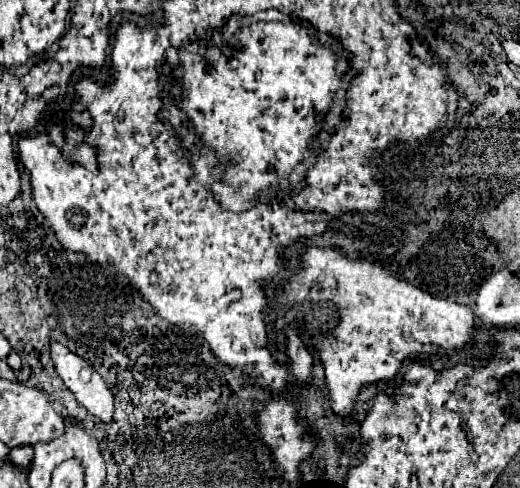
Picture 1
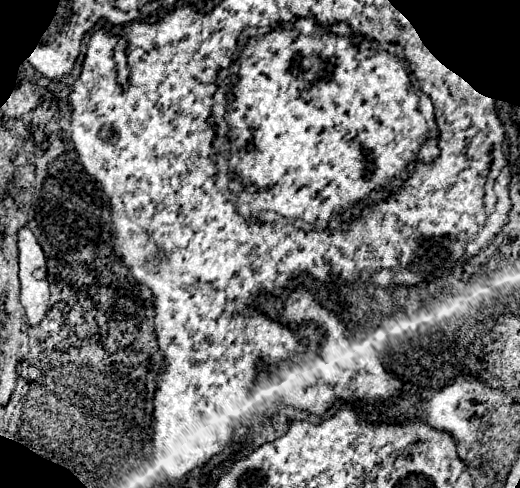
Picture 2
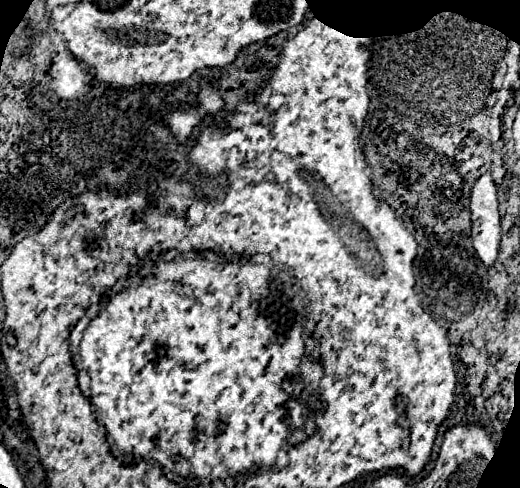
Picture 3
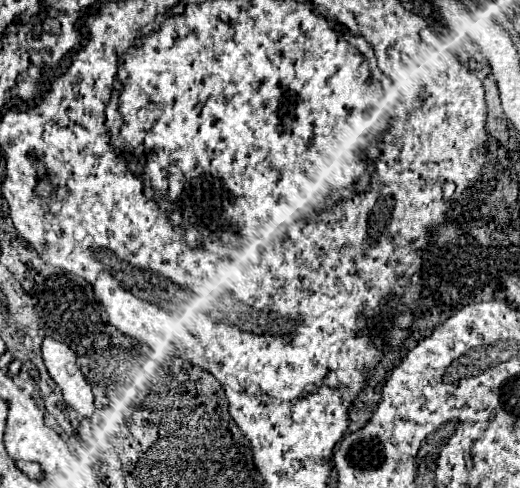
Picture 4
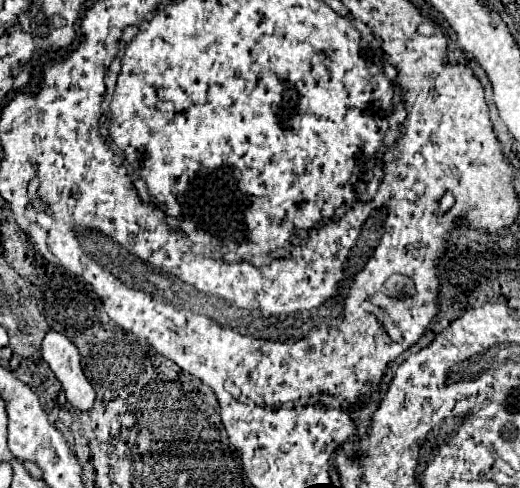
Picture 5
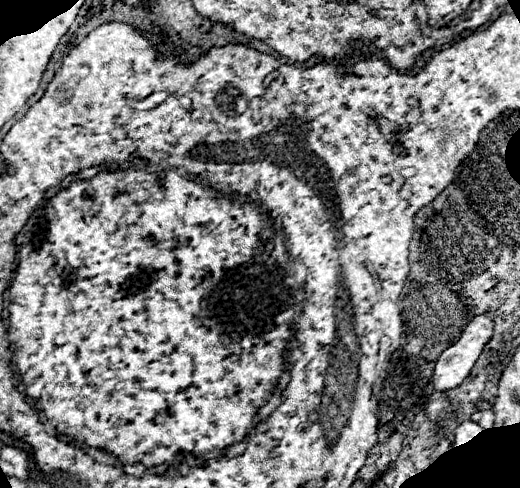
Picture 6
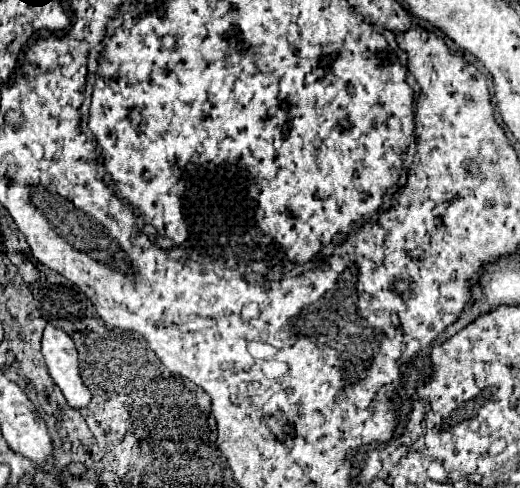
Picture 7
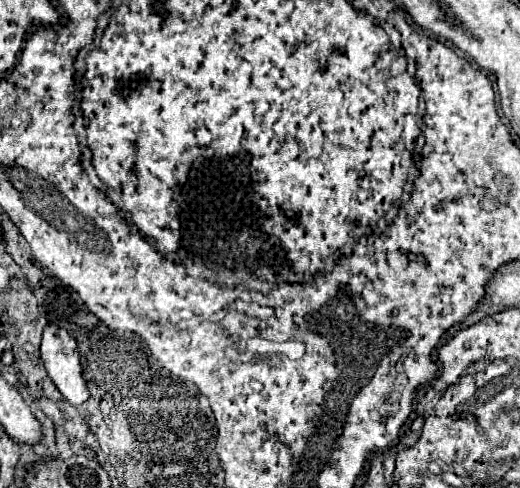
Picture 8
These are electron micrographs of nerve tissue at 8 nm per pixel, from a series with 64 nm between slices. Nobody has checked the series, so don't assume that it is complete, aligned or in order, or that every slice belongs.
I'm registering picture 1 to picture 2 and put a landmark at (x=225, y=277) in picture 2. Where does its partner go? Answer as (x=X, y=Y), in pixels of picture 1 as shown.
(x=248, y=285)

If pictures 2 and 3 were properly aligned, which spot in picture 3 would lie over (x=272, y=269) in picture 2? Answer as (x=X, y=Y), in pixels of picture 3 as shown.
(x=243, y=222)

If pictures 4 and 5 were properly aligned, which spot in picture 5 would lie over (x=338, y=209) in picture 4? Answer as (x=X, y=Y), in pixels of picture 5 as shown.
(x=334, y=213)

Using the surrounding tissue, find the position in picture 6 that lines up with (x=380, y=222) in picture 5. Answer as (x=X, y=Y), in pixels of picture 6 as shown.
(x=182, y=150)

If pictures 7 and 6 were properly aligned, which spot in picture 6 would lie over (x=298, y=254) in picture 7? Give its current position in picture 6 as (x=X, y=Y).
(x=250, y=206)

